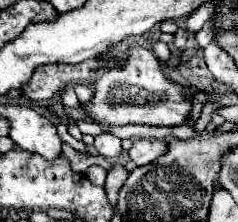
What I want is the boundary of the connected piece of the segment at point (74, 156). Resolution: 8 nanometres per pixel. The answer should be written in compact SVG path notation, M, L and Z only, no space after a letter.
M63 142L63 150L61 150L61 154L69 160L71 170L75 170L75 172L79 172L79 174L83 174L89 166L93 165L100 165L107 172L112 168L112 164L108 162L106 158L99 156L89 156L89 158L87 158L87 156L79 154L77 150L73 150L73 148L71 148L69 144L65 144L65 142Z

